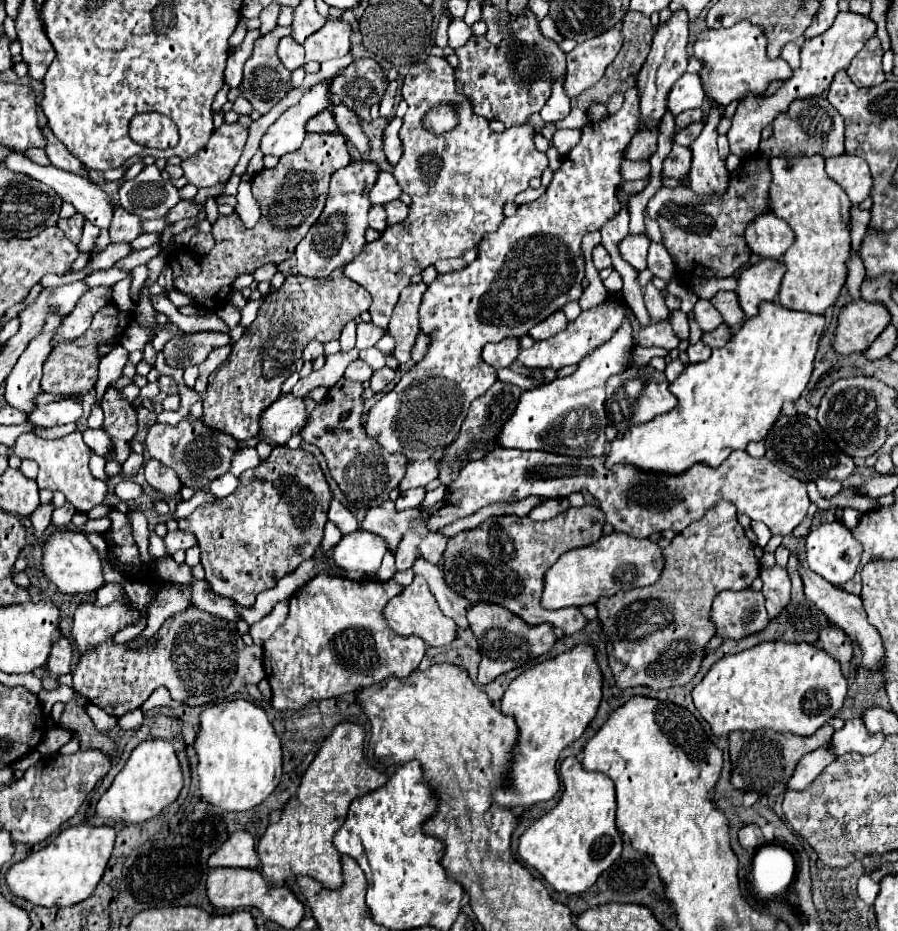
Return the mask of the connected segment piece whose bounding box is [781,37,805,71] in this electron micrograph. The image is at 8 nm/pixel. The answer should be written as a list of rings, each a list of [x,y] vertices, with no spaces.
[[[799,37],[799,39],[791,41],[791,43],[787,43],[787,45],[783,47],[783,51],[781,51],[781,59],[785,59],[793,71],[795,71],[797,65],[799,65],[799,51],[801,51],[803,41],[805,41],[805,37]]]

